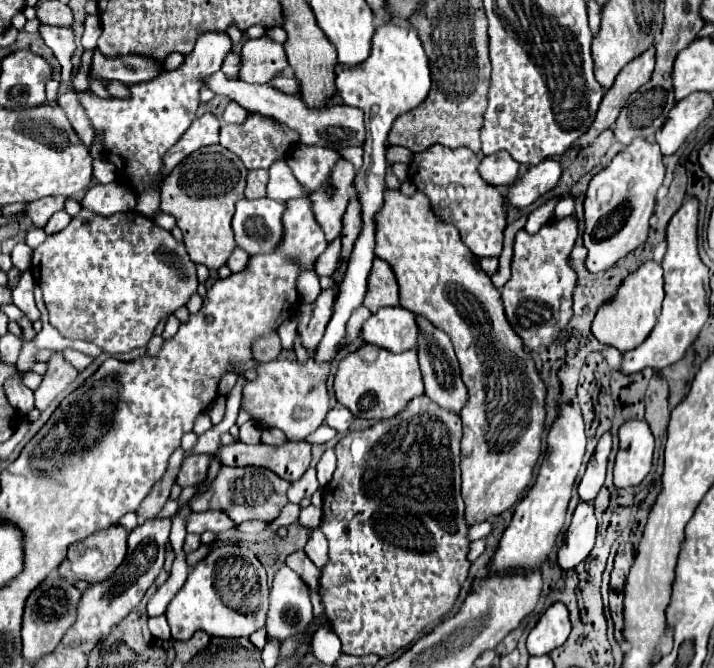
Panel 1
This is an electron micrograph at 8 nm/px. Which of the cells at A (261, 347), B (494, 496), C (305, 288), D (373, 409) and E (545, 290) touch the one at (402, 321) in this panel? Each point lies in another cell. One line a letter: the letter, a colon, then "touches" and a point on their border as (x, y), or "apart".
A: apart
B: touches (407, 309)
C: apart
D: touches (388, 349)
E: apart

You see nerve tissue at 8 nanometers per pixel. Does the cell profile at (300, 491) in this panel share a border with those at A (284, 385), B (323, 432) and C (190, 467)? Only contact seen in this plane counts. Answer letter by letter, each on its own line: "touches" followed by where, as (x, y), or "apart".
A: apart
B: apart
C: apart

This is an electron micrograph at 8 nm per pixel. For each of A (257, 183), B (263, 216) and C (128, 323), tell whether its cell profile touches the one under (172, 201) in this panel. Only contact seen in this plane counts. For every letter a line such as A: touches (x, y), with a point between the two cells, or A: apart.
A: touches (246, 183)
B: touches (231, 221)
C: touches (188, 254)

